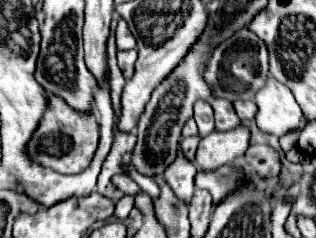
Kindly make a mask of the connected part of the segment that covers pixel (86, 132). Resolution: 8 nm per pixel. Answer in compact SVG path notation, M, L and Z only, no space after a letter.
M50 96L48 112L40 122L40 128L34 132L34 138L28 144L28 154L42 166L48 166L60 174L80 174L92 162L100 138L98 122L92 110L78 112L68 108L68 104L60 96Z

